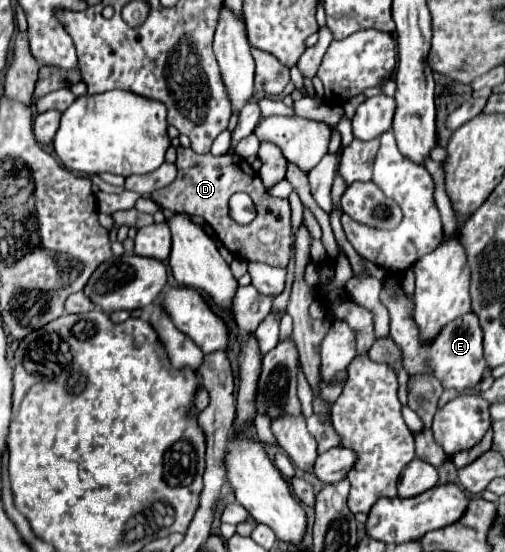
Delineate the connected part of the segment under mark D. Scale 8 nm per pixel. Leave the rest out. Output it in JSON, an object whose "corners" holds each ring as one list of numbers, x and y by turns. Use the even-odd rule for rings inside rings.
{"corners":[[179,145,175,165,179,171,177,179,167,187,157,189,157,193,151,193,151,199,155,203,171,211,183,211,183,213,205,219,205,223,215,231,219,241,239,259,259,261,273,267,287,267,289,245,291,245,289,201,269,197,263,189,259,175,251,169,251,165,243,157,229,155,229,153,221,157,213,157,211,153,199,155,191,147],[239,191,247,193,257,207,257,217,247,225,239,225,229,215,229,197]]}

